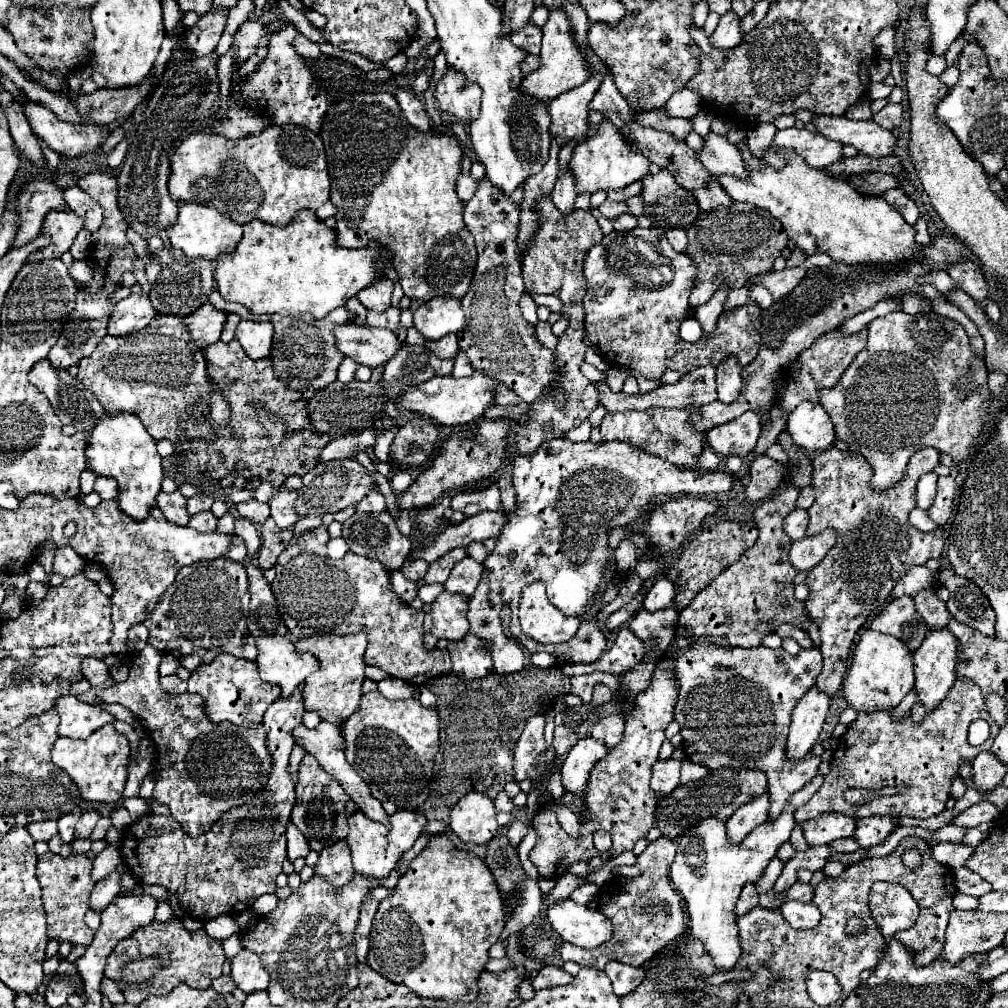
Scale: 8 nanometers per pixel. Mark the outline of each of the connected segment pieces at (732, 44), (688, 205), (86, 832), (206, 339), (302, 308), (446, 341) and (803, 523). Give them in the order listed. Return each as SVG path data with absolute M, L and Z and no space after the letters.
M728 12L720 18L716 32L710 36L710 44L718 50L730 50L730 48L736 48L740 42L742 42L740 20L734 12Z
M660 170L654 176L646 176L642 184L646 202L644 214L650 216L658 228L688 228L698 216L700 208L694 202L694 196L688 190L682 190L670 172Z
M88 810L88 812L84 812L82 816L80 816L80 820L78 820L78 824L76 824L76 838L88 838L90 834L92 834L92 830L94 830L94 826L96 826L96 822L100 820L100 814L98 812L94 812L94 810Z
M208 302L184 318L184 324L188 326L190 338L202 350L220 340L220 332L222 332L224 322L226 322L226 312L216 310Z
M302 210L286 226L272 226L262 220L248 222L234 254L218 258L216 282L226 300L246 306L252 314L312 312L314 318L324 318L366 286L386 278L380 260L390 262L390 256L378 242L360 250L338 248L336 230L324 226L312 210Z
M454 334L444 336L436 342L426 342L426 346L438 356L438 358L454 358L458 354L458 340Z
M794 508L784 520L784 530L792 540L800 540L808 526L808 512L804 508Z

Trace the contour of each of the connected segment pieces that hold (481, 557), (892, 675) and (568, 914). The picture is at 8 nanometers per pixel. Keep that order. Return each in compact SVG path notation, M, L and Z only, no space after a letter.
M472 542L472 544L468 546L468 556L474 558L476 562L484 562L486 556L488 556L488 552L486 552L484 544L480 544L480 542Z
M866 630L854 648L852 666L842 684L844 698L848 706L856 712L874 712L874 710L892 710L900 700L914 688L914 670L912 670L912 652L894 636L878 634Z
M572 900L550 906L546 918L564 942L580 948L592 950L612 938L612 922L598 908L580 906Z

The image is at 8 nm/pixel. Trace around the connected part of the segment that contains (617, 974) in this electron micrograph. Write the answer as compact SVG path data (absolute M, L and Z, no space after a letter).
M616 960L608 962L604 972L612 980L616 996L630 994L634 988L640 986L640 981L644 980L644 974L646 974L644 968L635 968L634 966L628 966L628 964L622 964L622 962L616 962Z

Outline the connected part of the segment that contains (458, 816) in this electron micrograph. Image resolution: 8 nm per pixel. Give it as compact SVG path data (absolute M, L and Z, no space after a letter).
M470 792L450 812L450 830L464 842L486 844L498 832L496 808L482 792Z

